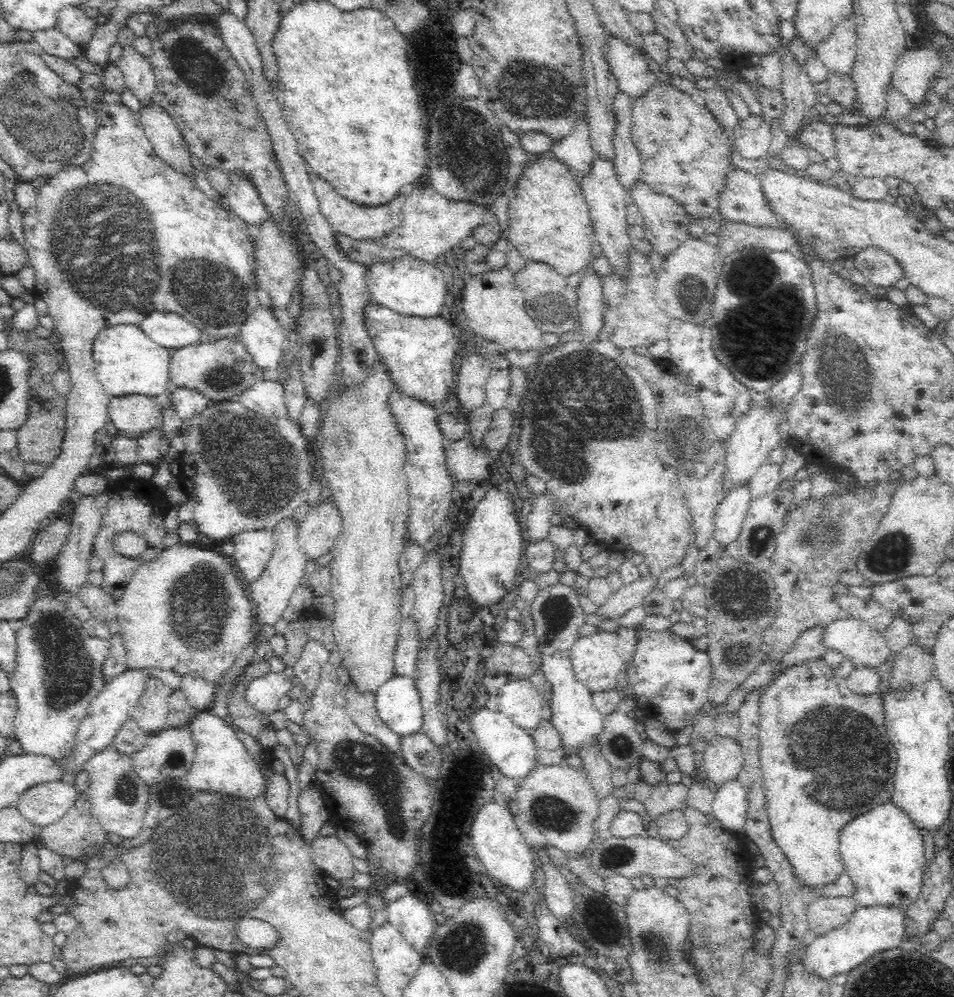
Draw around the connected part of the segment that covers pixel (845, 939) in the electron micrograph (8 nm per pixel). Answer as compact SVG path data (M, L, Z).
M857 905L846 924L824 936L816 936L816 939L807 945L805 966L809 973L830 980L830 977L838 974L847 975L856 966L880 952L903 946L906 935L906 910L904 905Z

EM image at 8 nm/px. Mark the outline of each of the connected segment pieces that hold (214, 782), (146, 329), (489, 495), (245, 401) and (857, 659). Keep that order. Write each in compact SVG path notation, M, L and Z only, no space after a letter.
M209 709L196 712L194 718L190 720L189 729L196 743L194 765L186 776L192 792L220 794L248 802L265 794L267 778L262 772L262 766L257 764L246 750L244 743L238 739L229 723Z
M162 311L147 314L137 326L152 342L169 350L197 343L202 335L183 316Z
M493 485L478 502L468 526L464 529L463 546L460 554L460 570L468 594L480 606L504 598L516 587L516 570L524 550L522 528L518 523L516 508L511 495L503 485Z
M264 379L256 382L248 390L238 396L238 400L252 412L266 416L280 417L282 420L289 420L288 409L286 408L283 386L280 382Z
M843 616L832 622L820 635L825 651L838 651L858 668L876 668L893 656L888 641L862 618Z

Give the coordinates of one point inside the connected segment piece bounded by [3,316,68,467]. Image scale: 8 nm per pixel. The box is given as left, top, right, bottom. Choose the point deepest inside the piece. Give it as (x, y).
(39, 439)

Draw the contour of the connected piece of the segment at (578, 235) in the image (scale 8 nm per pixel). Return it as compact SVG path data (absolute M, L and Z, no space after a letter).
M558 158L530 160L524 168L509 206L509 244L527 261L549 264L566 278L593 260L590 252L595 234L588 205L577 180Z

